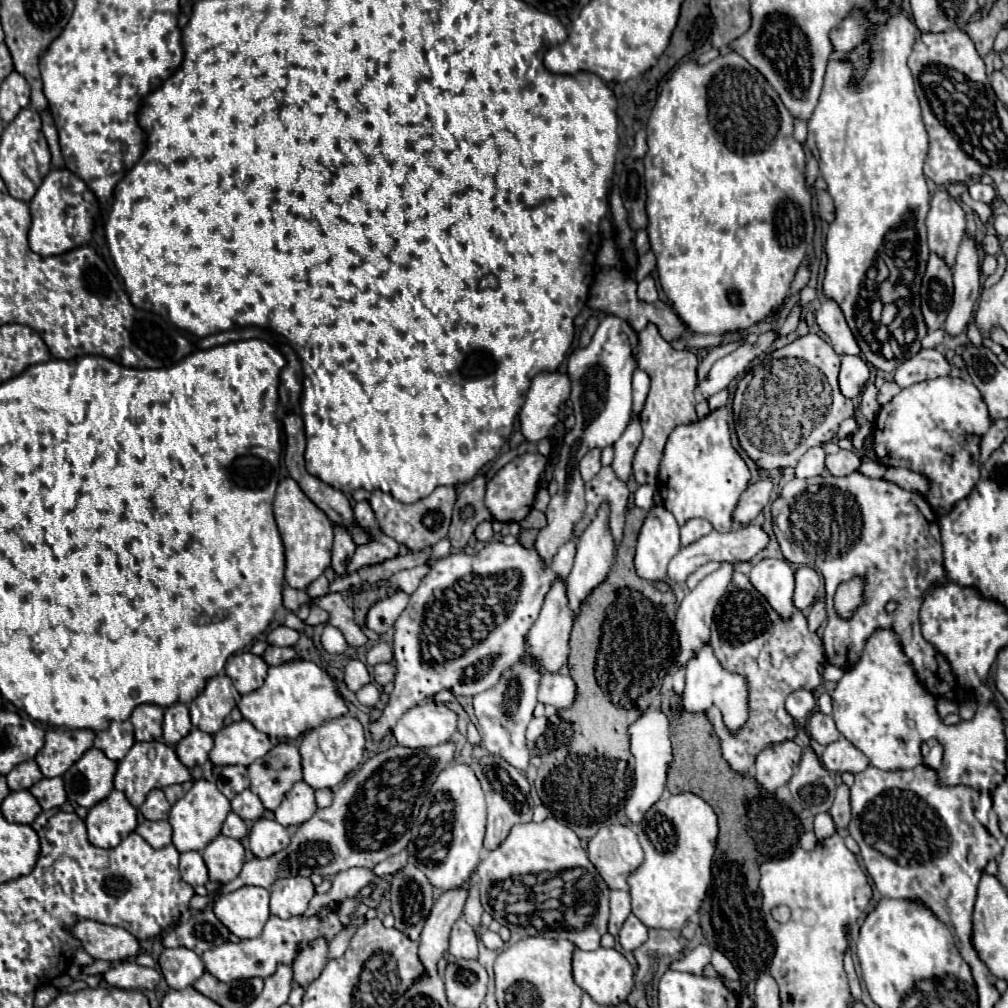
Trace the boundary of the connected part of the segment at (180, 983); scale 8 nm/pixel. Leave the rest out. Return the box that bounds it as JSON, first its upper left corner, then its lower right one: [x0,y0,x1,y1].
[159,947,203,989]

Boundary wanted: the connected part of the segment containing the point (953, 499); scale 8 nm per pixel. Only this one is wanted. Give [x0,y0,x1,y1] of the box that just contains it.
[873,377,989,515]

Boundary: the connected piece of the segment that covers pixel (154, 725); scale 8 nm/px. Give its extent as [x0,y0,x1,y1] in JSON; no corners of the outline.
[131,703,163,741]

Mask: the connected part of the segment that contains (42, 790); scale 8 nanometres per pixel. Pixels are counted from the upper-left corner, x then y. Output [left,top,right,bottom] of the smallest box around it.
[29,777,67,811]

